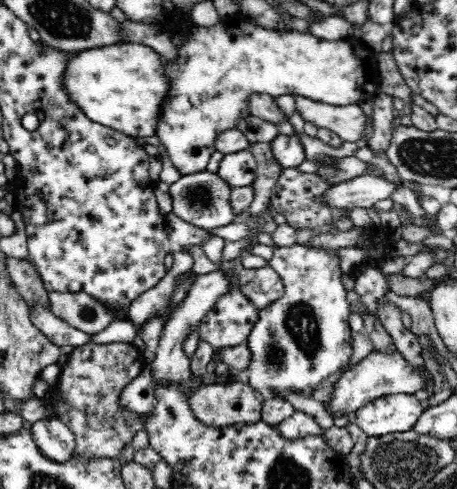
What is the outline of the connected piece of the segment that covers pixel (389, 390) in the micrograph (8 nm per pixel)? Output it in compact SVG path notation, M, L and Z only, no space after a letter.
M376 349L368 354L359 364L351 366L342 377L334 384L334 394L330 402L330 410L326 410L335 418L336 413L349 415L351 412L360 410L368 402L381 397L394 394L412 394L424 391L427 378L421 374L421 370L413 368L405 360L403 354L397 349L396 352L378 352Z

